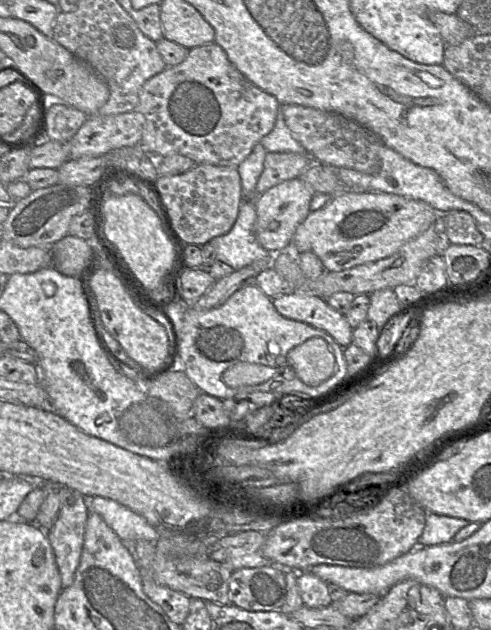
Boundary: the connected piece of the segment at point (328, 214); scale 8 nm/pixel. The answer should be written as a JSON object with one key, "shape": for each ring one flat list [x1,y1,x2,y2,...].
{"shape":[[345,191,334,195,324,207,310,211,307,218,297,227,291,246,299,254,314,253,323,263,325,271,337,272,393,255,406,242,434,225,436,219,437,211,420,200,385,192]]}

